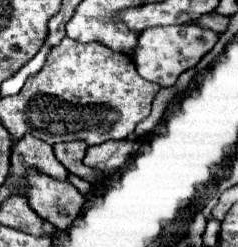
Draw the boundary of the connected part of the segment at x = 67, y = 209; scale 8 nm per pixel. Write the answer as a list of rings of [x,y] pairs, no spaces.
[[[29,170],[27,174],[29,206],[59,230],[67,230],[81,212],[85,198],[69,182],[53,180],[45,174]]]

